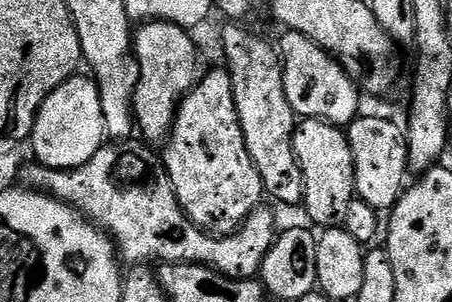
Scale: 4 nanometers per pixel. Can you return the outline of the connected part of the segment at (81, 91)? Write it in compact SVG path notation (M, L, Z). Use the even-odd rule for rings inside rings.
M88 74L73 75L55 93L43 101L35 117L31 144L36 162L42 167L54 167L57 171L70 171L72 167L83 165L95 157L95 153L106 138L103 121L103 105L96 82Z

